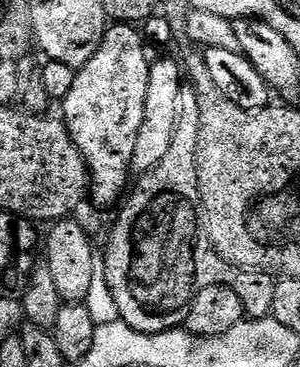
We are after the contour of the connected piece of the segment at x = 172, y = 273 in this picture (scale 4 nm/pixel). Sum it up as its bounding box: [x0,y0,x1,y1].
[105,84,274,334]

